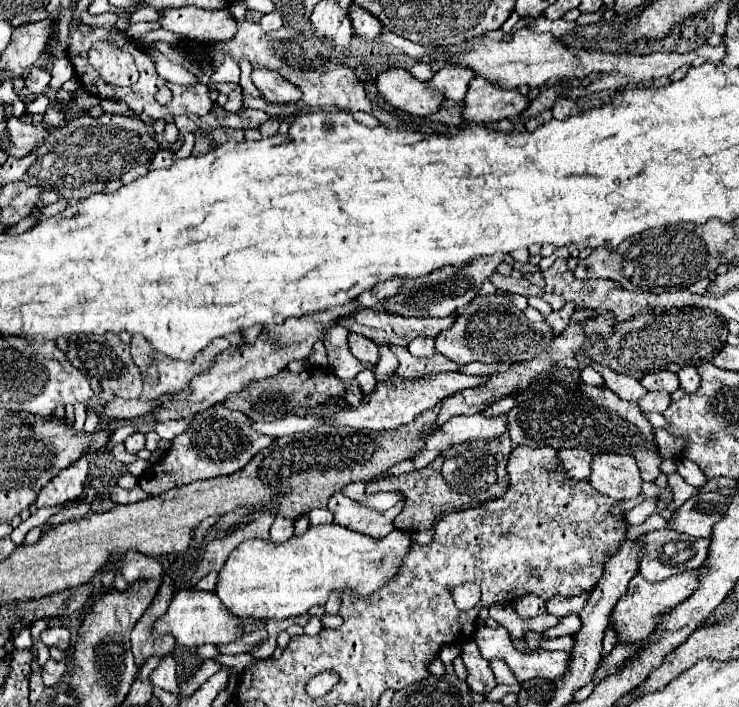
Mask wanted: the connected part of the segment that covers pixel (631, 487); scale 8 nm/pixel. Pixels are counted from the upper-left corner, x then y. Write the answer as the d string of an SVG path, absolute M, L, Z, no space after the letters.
M596 455L588 481L600 493L622 501L642 491L642 477L632 455Z

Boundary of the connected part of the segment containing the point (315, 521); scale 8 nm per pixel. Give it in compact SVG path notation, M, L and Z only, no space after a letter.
M314 509L308 513L308 523L310 525L322 525L322 523L332 523L332 513L328 509Z

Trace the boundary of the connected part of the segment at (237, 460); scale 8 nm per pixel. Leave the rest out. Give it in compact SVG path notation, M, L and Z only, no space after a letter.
M214 405L210 411L198 413L190 429L174 437L172 451L168 451L164 459L144 471L140 477L140 487L148 495L162 495L164 487L180 487L198 479L230 475L242 469L258 451L272 443L272 437L256 433L248 425L248 417L242 411L230 411L222 405Z

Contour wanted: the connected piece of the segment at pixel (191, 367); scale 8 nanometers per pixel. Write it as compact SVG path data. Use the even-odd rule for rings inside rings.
M134 335L134 337L132 337L130 347L132 347L132 359L134 359L134 363L140 367L140 373L142 373L142 379L144 379L144 391L142 391L142 397L140 397L140 399L142 399L142 401L148 401L148 399L160 397L162 393L174 393L174 391L186 389L196 375L200 375L202 371L208 371L208 369L214 365L214 359L216 359L222 351L230 349L230 343L228 343L226 339L216 339L216 341L204 351L204 355L198 355L198 357L196 357L194 363L184 363L184 361L168 359L168 357L156 353L156 351L150 347L150 343L144 341L144 337L140 337L140 335Z

